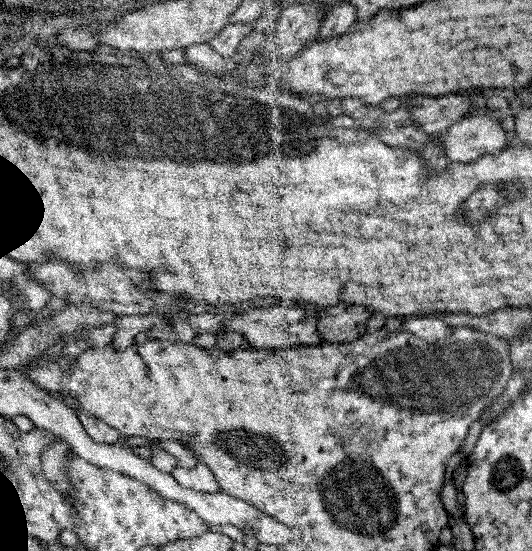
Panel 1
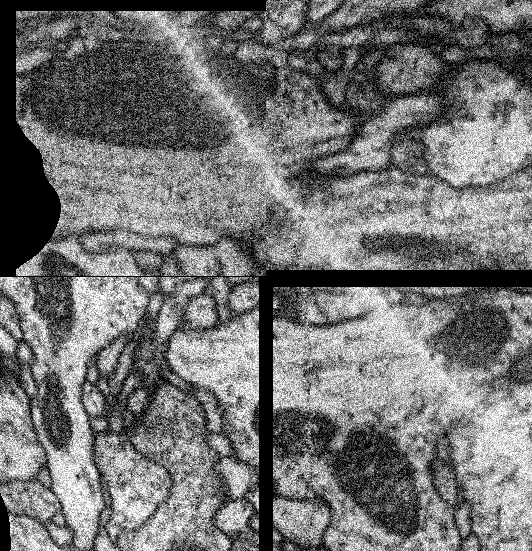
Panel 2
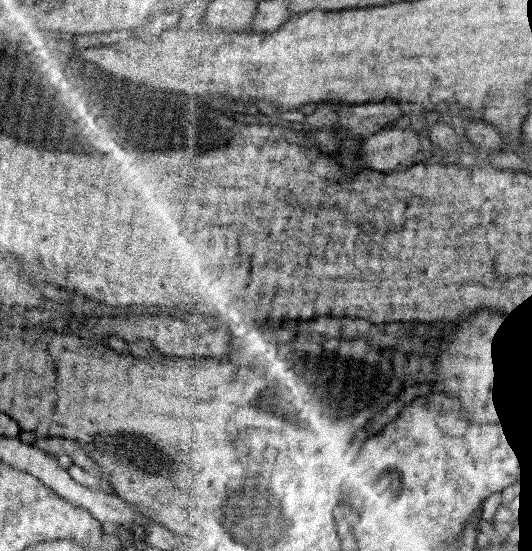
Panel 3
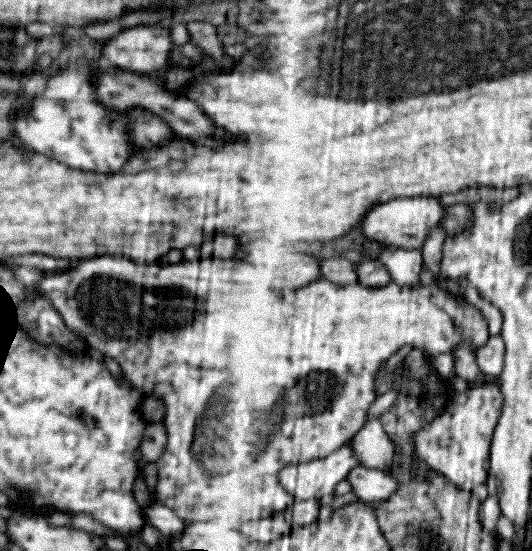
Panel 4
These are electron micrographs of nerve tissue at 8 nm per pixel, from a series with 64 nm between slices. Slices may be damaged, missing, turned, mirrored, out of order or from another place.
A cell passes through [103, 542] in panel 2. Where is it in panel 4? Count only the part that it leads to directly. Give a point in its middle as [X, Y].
[489, 513]

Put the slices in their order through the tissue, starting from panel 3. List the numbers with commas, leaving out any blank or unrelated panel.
3, 1, 4, 2

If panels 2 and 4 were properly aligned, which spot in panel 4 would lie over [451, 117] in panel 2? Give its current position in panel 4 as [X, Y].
[115, 99]

